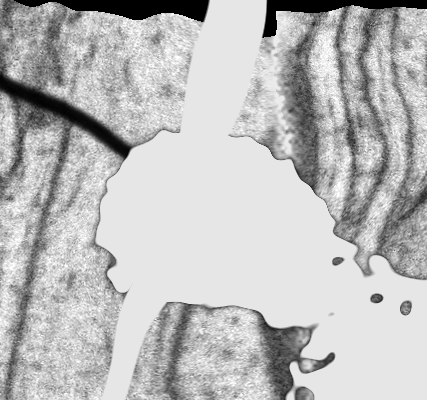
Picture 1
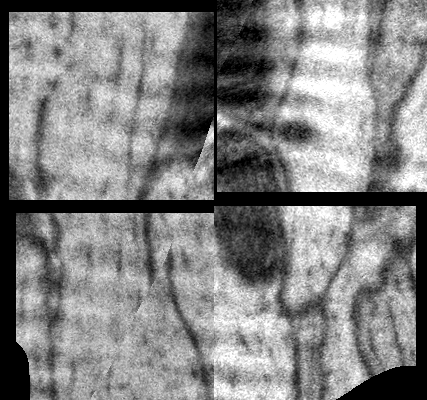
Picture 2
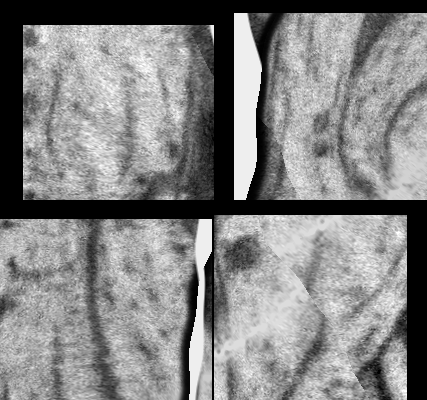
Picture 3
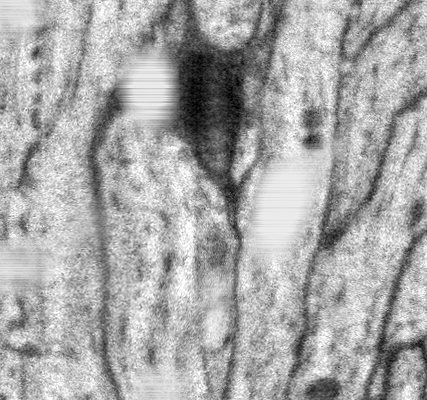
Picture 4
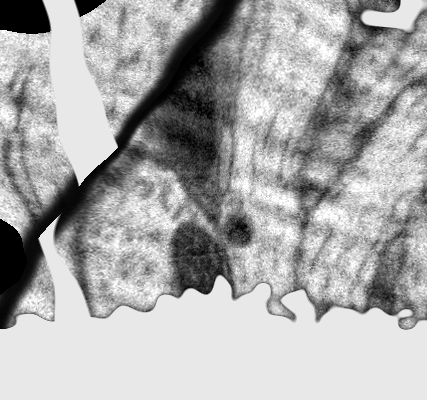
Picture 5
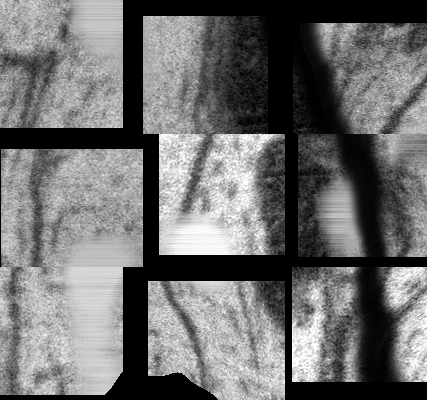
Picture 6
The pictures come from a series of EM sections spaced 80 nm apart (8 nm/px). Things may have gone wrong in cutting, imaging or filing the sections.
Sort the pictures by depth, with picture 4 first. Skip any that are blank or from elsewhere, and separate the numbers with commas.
4, 3, 5, 2, 6, 1

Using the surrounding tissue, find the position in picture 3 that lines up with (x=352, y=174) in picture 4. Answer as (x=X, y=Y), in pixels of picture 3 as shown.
(x=365, y=179)

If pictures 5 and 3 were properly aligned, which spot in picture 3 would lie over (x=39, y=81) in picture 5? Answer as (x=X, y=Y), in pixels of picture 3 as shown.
(x=37, y=95)

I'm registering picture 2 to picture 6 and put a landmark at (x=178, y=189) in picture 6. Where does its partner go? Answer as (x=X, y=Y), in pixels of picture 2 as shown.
(x=142, y=249)

